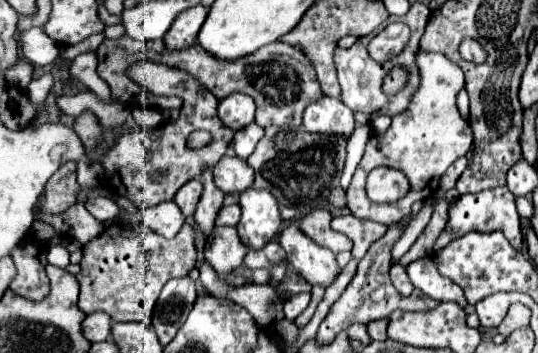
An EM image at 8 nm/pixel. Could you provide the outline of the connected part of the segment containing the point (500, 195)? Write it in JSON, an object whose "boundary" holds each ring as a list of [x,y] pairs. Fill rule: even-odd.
{"boundary":[[[498,186],[496,190],[482,190],[476,194],[464,194],[460,196],[452,206],[450,206],[450,220],[446,230],[440,234],[440,238],[434,244],[434,250],[444,248],[450,240],[460,238],[468,232],[502,232],[508,242],[514,248],[522,248],[522,232],[520,232],[520,216],[516,212],[514,206],[514,194],[510,194],[510,190],[506,190],[506,186]]]}

